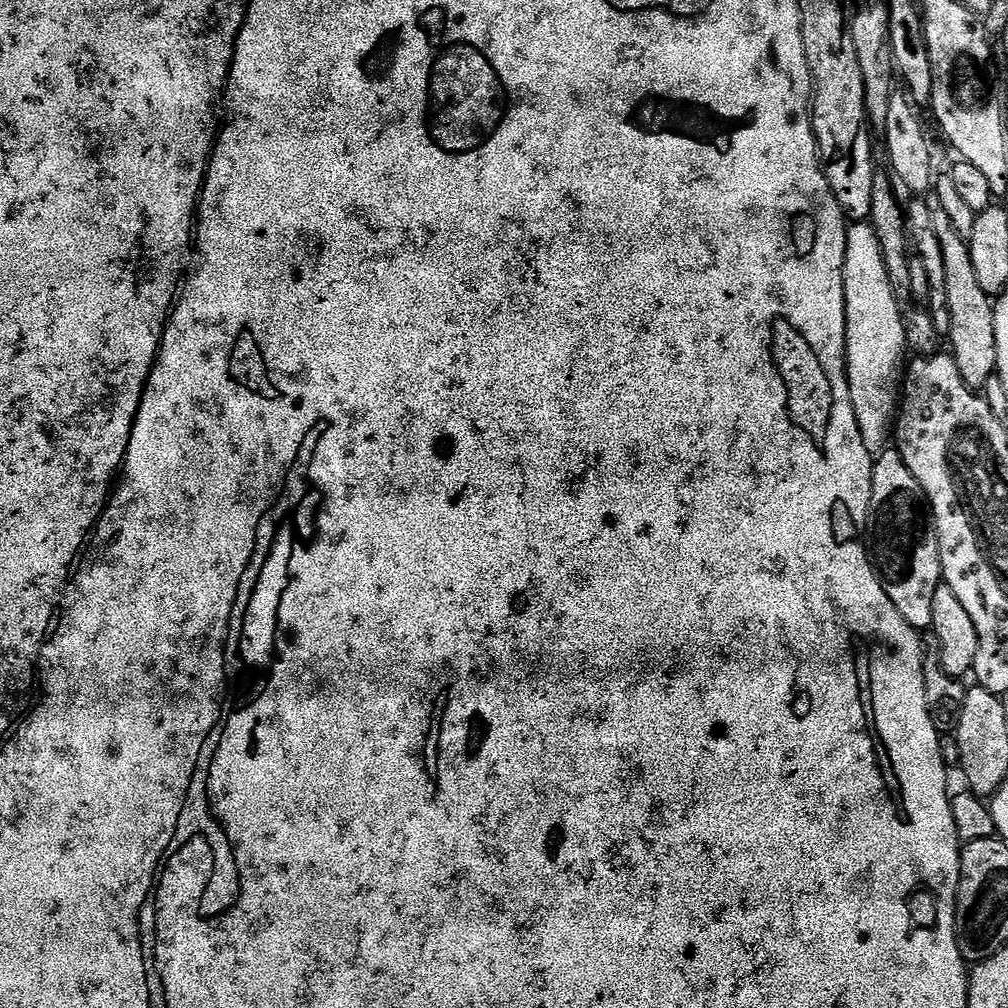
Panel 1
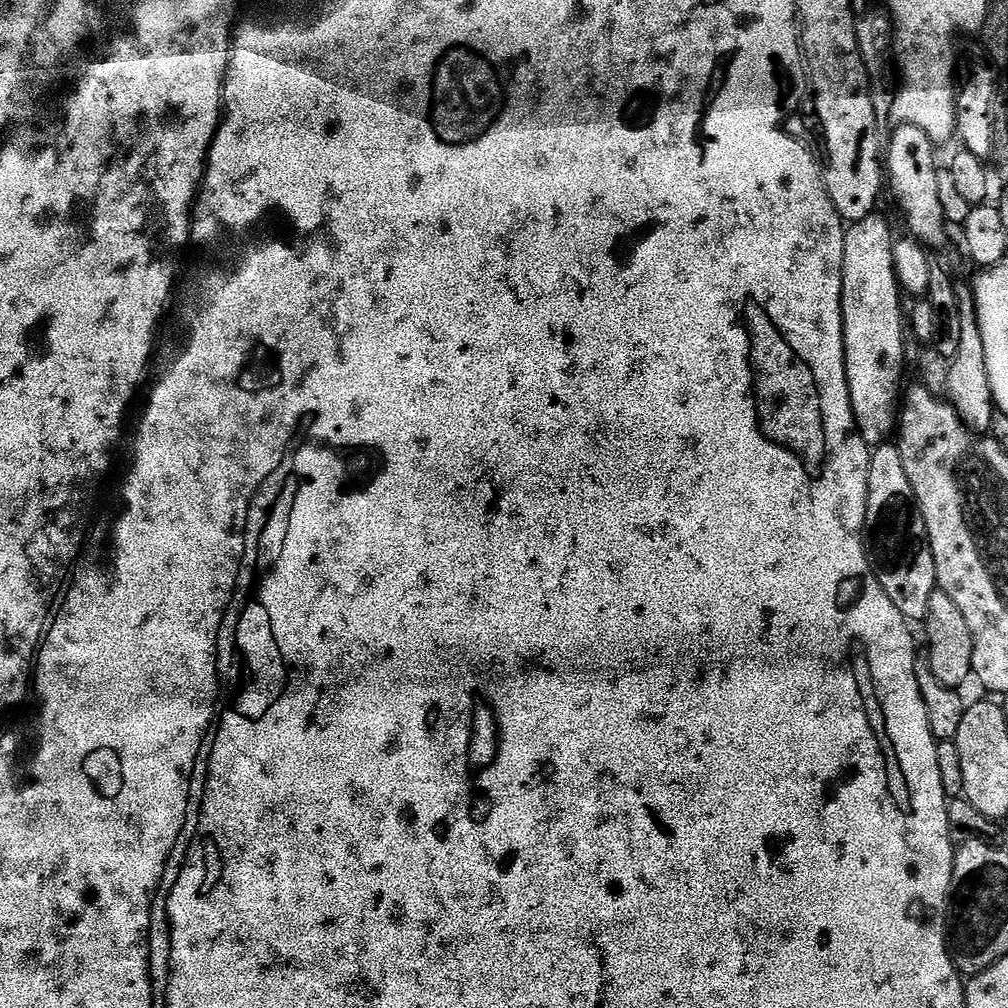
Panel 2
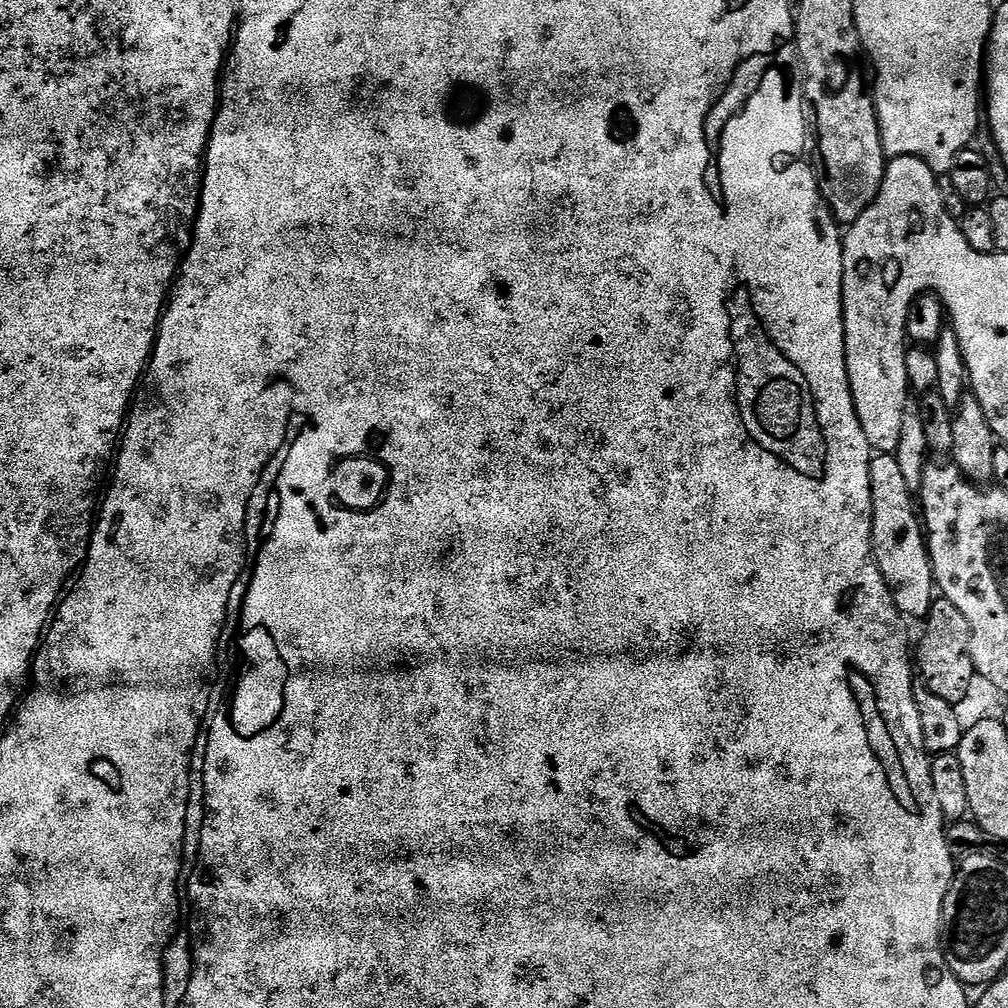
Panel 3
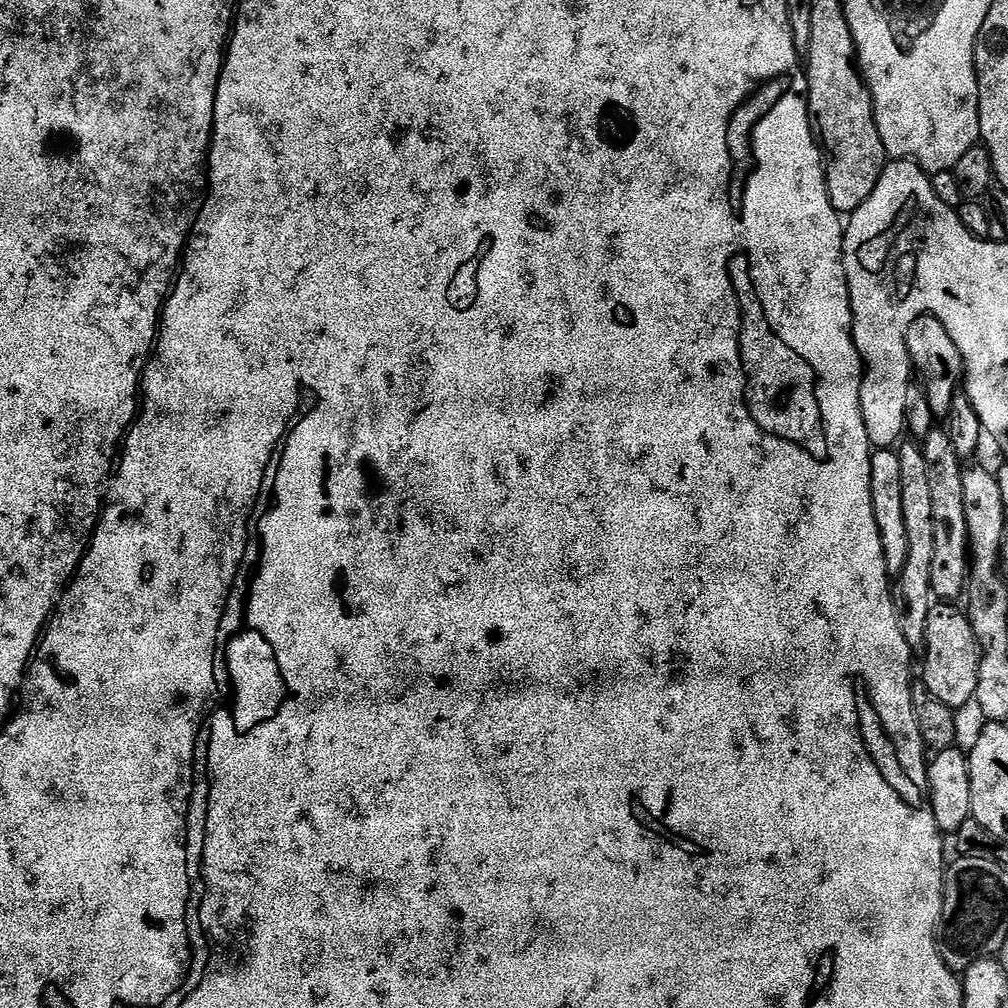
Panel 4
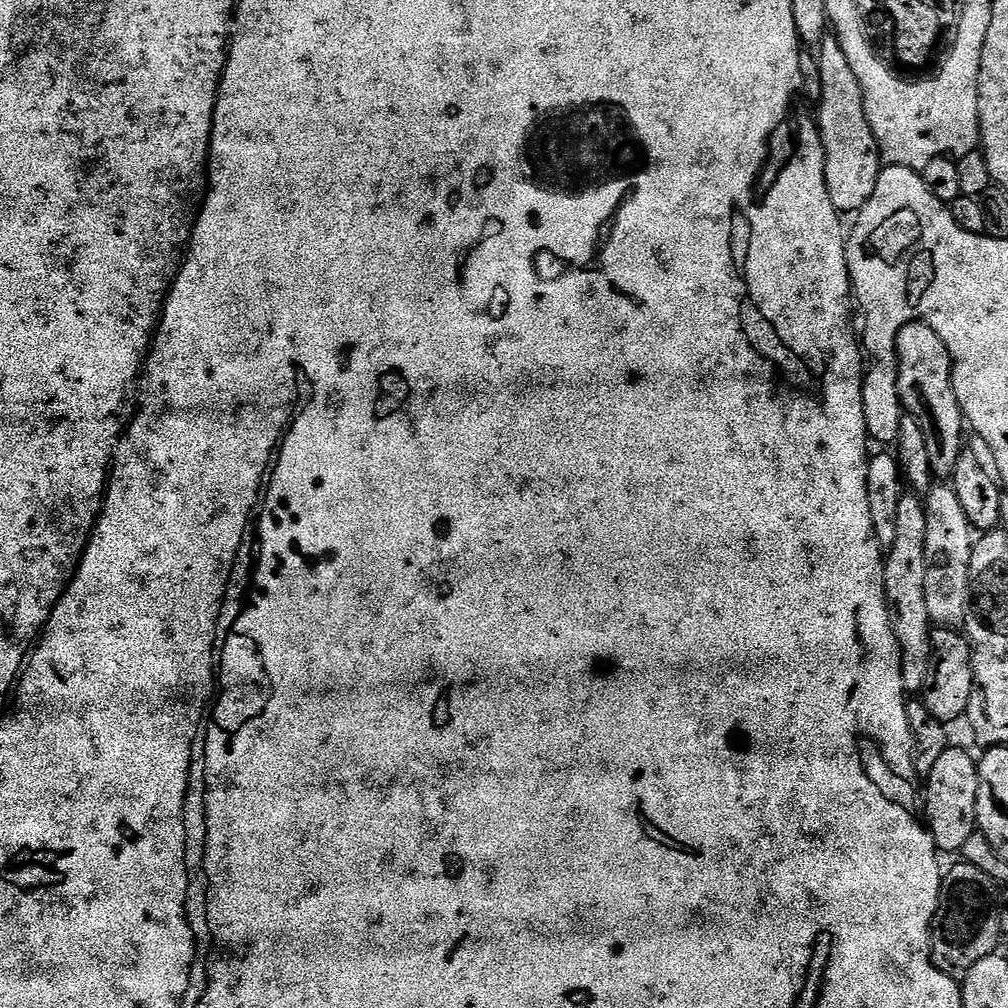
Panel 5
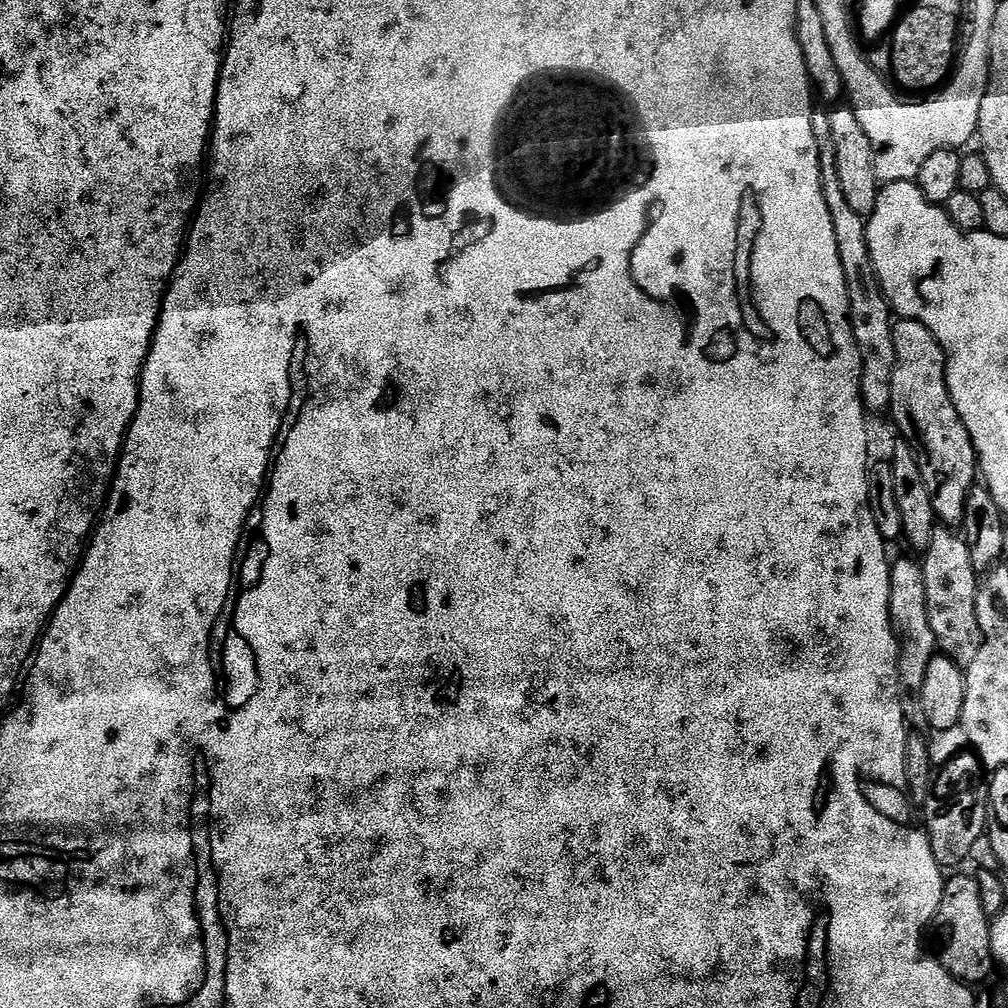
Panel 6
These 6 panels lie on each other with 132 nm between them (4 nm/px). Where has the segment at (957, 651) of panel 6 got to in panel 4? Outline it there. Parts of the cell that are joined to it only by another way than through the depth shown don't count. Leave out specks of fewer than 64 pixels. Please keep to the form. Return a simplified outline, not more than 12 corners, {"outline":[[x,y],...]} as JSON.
{"outline":[[943,427],[922,442],[934,522],[932,596],[965,595],[964,468]]}

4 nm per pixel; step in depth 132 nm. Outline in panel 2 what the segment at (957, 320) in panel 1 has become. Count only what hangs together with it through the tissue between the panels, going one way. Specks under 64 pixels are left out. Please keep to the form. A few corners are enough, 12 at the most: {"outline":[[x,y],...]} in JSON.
{"outline":[[955,285],[962,334],[946,399],[977,434],[997,414],[973,289]]}

